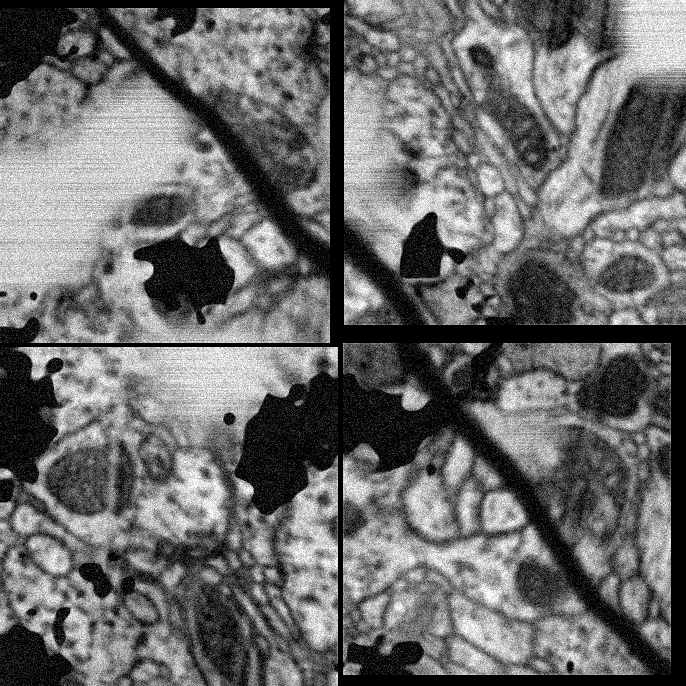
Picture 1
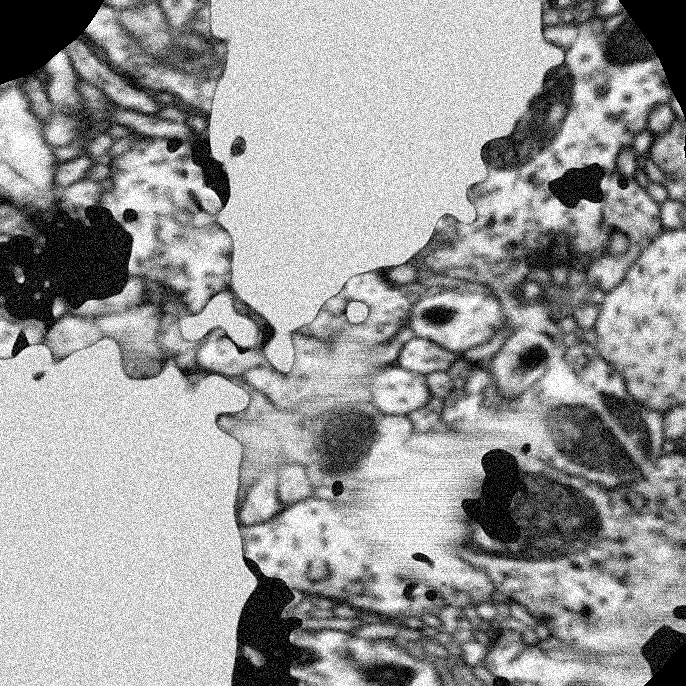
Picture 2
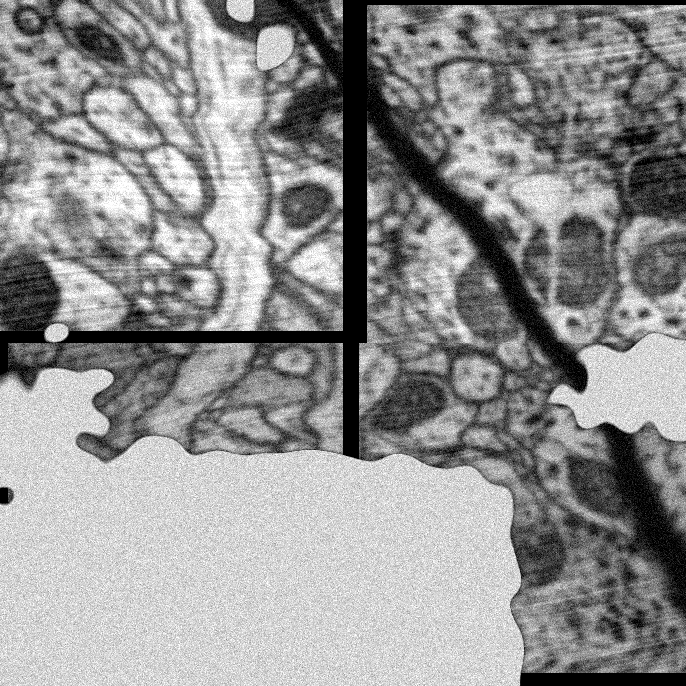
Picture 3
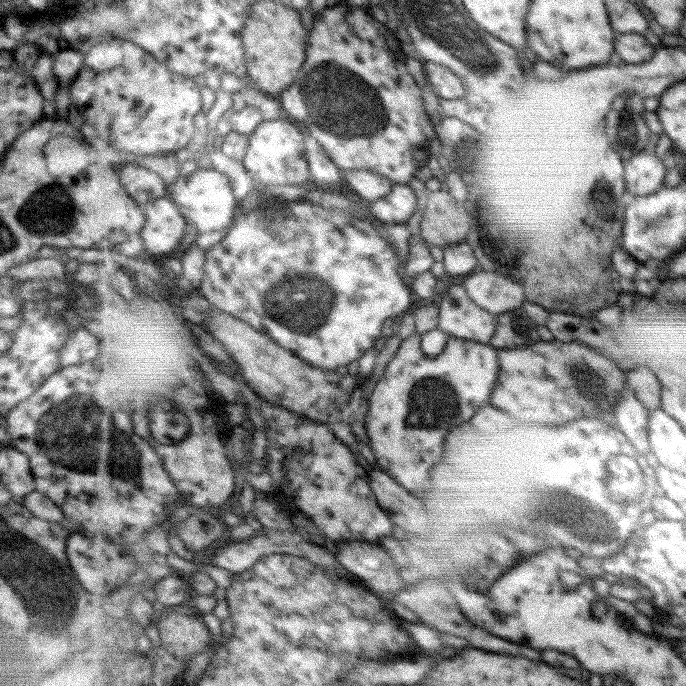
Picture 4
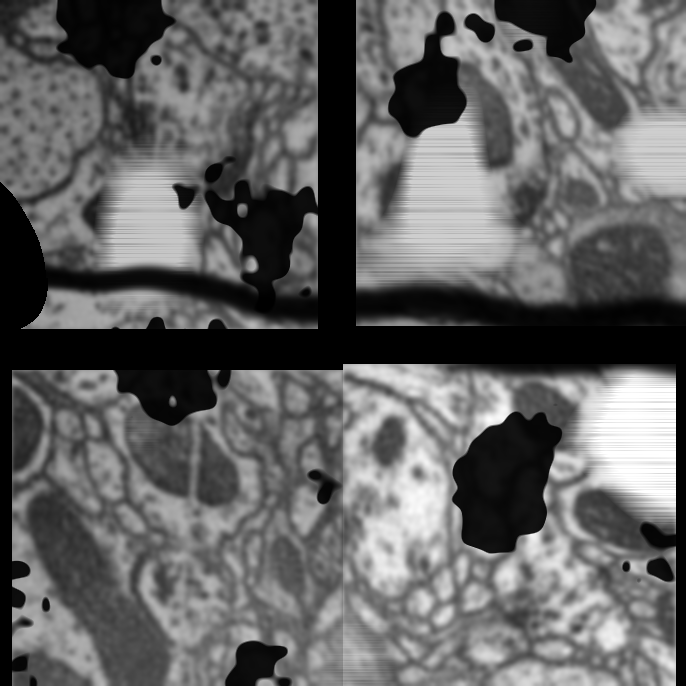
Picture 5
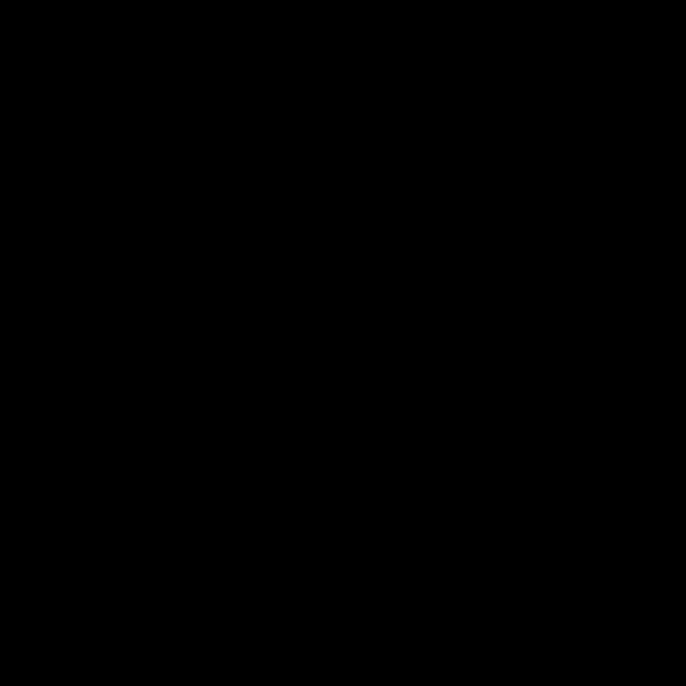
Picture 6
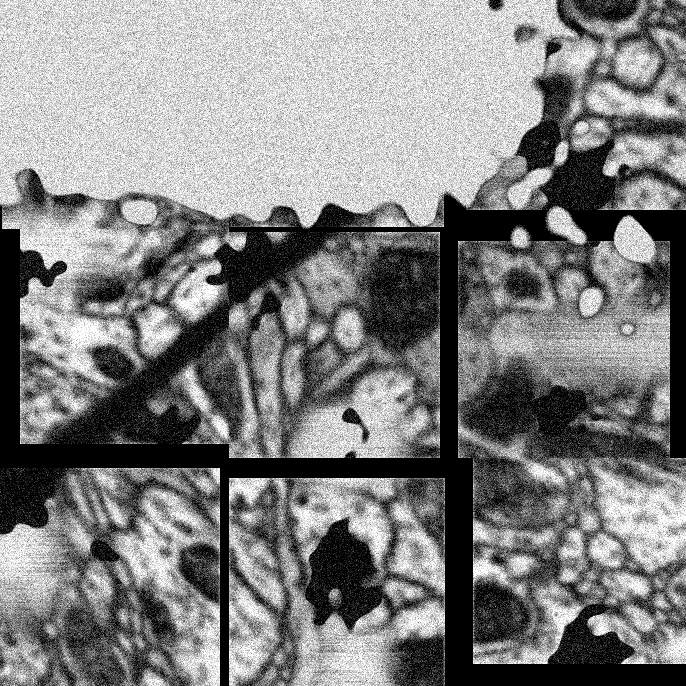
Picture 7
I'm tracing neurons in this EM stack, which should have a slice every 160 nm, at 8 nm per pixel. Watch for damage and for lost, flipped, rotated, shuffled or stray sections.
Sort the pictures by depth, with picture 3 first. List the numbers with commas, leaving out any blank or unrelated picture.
3, 2, 1, 7, 5, 4

